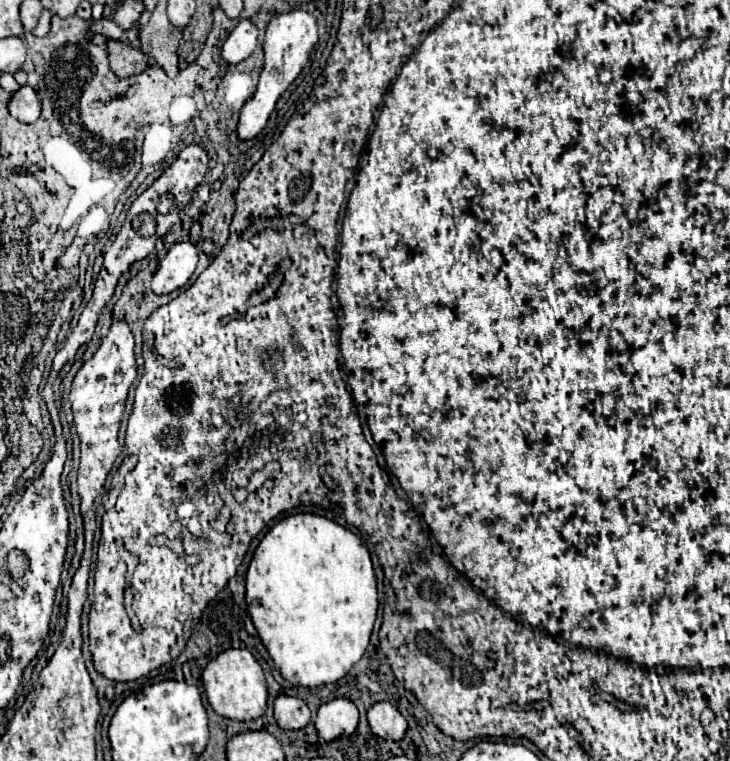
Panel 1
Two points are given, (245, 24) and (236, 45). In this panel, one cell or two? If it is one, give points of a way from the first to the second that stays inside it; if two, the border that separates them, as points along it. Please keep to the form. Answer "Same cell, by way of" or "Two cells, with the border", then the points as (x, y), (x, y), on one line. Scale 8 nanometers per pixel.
Same cell, by way of (240, 35)

